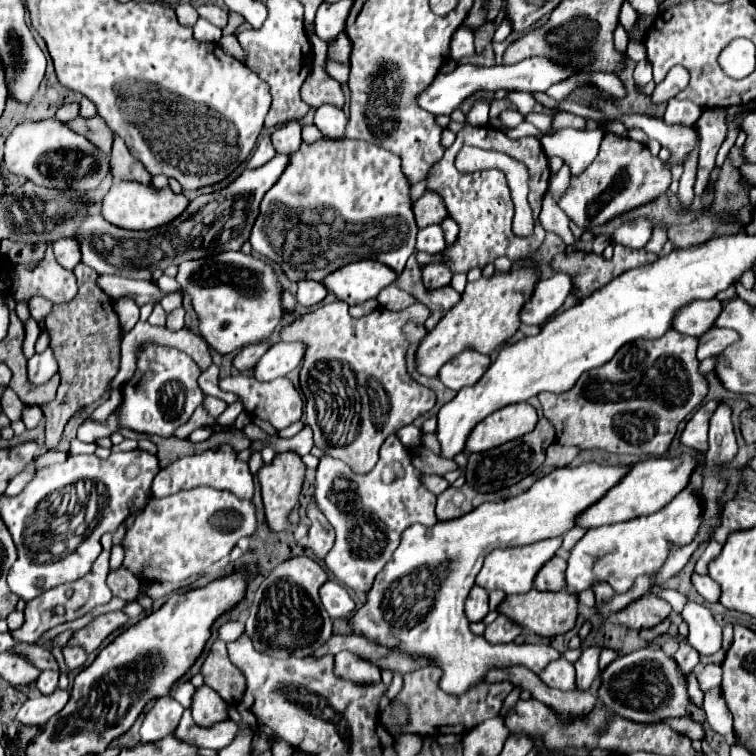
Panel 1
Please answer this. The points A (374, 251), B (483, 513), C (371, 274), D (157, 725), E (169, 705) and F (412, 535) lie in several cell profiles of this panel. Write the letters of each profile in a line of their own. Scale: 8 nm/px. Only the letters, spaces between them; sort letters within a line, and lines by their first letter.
A
B F
C
D E

